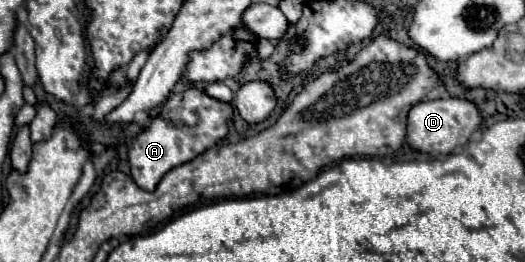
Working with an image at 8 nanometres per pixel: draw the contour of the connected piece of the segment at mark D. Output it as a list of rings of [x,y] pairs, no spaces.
[[[441,97],[435,101],[417,103],[409,109],[409,125],[407,125],[407,143],[409,147],[427,153],[427,155],[449,155],[455,147],[463,147],[469,141],[469,135],[479,129],[481,115],[479,109],[465,99]]]

